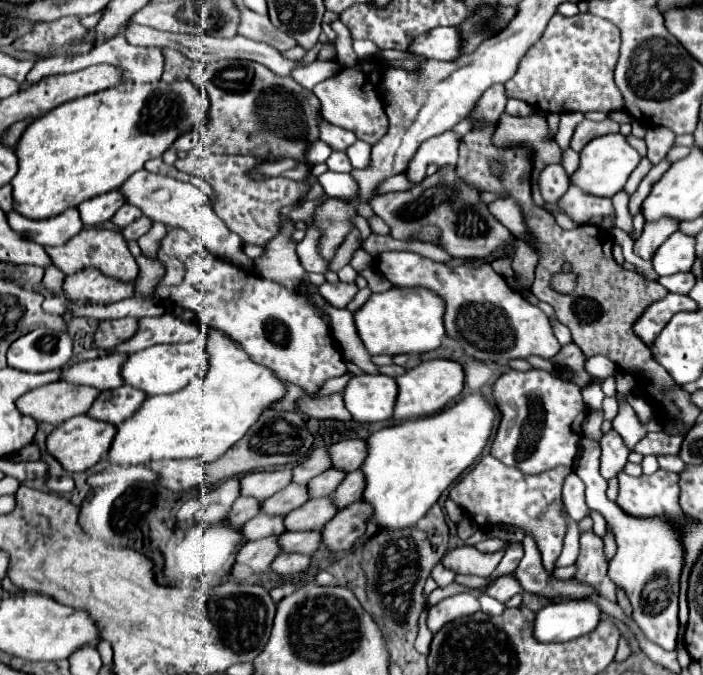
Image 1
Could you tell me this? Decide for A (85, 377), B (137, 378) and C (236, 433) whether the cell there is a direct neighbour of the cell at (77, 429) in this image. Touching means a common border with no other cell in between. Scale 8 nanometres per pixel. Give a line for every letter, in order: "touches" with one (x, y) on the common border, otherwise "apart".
A: apart
B: apart
C: touches (112, 440)

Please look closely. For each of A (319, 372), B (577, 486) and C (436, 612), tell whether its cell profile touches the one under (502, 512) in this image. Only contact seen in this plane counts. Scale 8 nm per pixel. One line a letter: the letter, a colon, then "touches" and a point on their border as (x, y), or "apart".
A: apart
B: touches (561, 489)
C: apart

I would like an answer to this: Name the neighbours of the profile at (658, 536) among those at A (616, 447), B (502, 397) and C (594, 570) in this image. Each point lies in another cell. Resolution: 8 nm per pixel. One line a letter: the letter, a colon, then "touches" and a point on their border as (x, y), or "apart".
A: touches (599, 463)
B: touches (578, 452)
C: touches (609, 577)

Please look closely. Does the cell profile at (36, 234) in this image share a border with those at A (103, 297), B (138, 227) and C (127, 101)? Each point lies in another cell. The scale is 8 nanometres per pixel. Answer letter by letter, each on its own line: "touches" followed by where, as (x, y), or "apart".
A: apart
B: apart
C: touches (43, 219)

